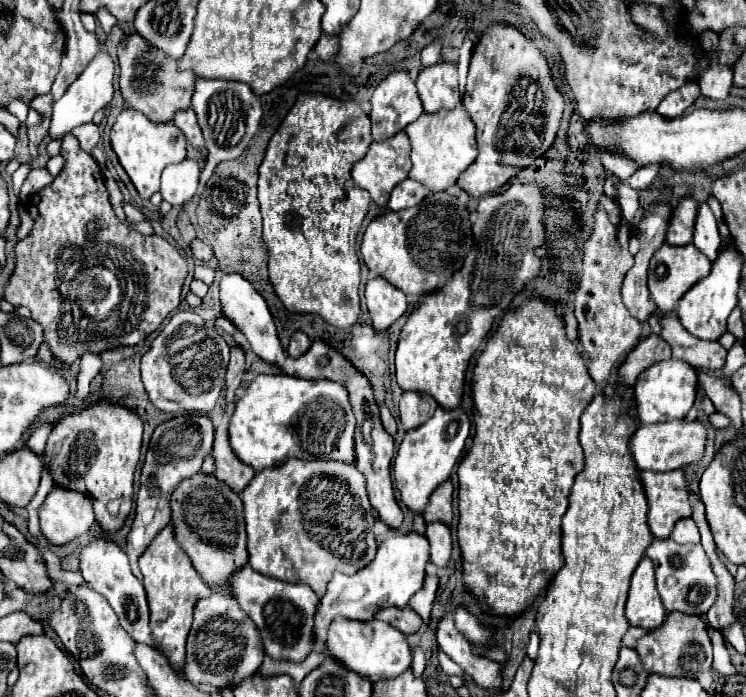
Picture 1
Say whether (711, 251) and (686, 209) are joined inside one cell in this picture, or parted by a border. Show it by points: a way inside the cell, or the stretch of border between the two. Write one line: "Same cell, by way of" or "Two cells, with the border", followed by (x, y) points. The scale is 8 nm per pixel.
Two cells, with the border (692, 243), (700, 204)

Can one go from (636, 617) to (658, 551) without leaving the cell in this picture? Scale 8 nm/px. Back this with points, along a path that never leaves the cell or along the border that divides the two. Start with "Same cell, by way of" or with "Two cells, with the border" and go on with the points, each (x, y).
Two cells, with the border (646, 555), (653, 561), (656, 574), (656, 587), (659, 596), (661, 597), (662, 605), (665, 607), (665, 610), (668, 613)

